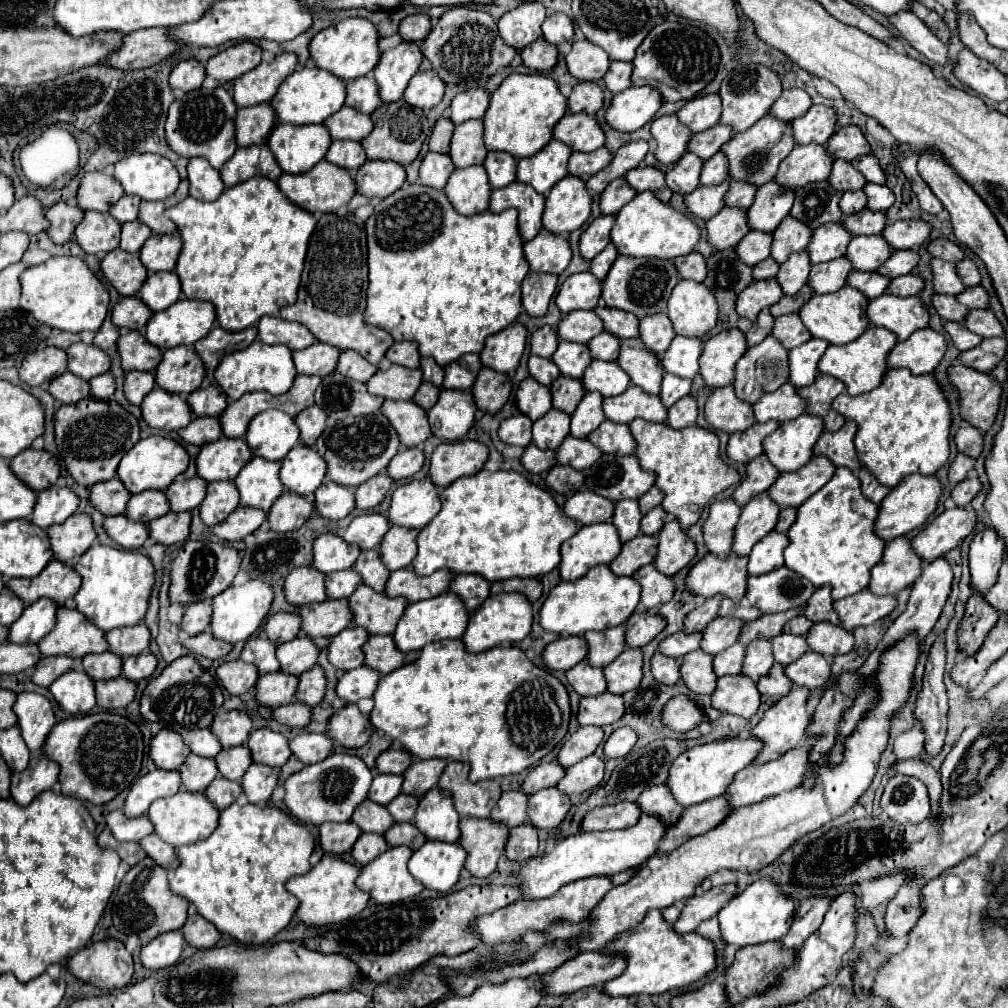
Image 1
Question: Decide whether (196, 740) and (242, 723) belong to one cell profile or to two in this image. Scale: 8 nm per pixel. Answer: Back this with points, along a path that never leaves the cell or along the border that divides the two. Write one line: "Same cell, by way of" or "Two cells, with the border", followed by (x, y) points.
Two cells, with the border (211, 728), (211, 732), (214, 733), (214, 735), (216, 735), (216, 737), (220, 740), (220, 743), (222, 744), (223, 748)

